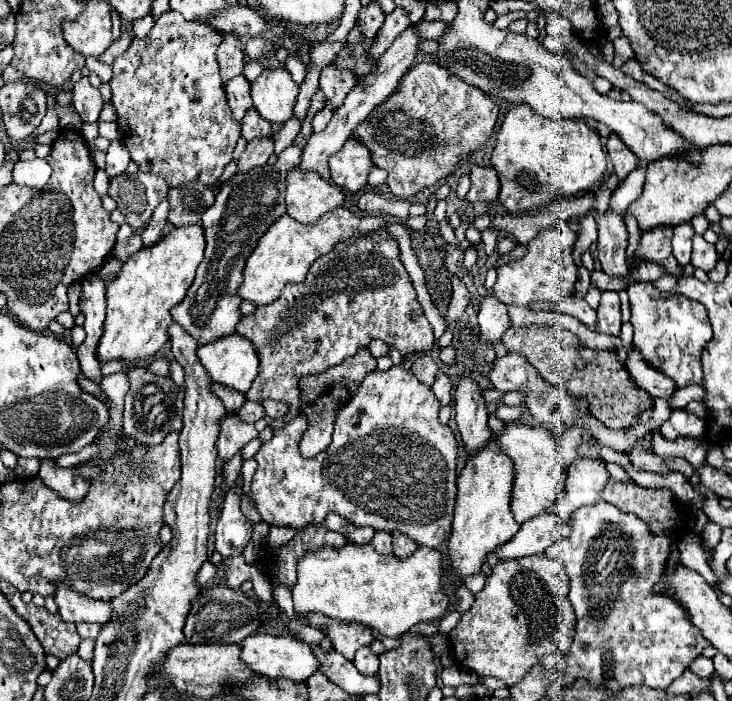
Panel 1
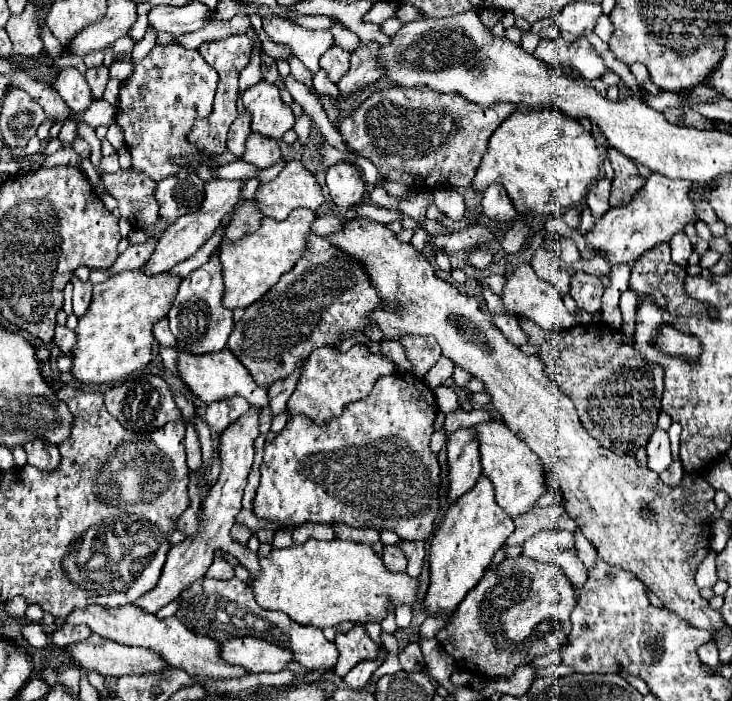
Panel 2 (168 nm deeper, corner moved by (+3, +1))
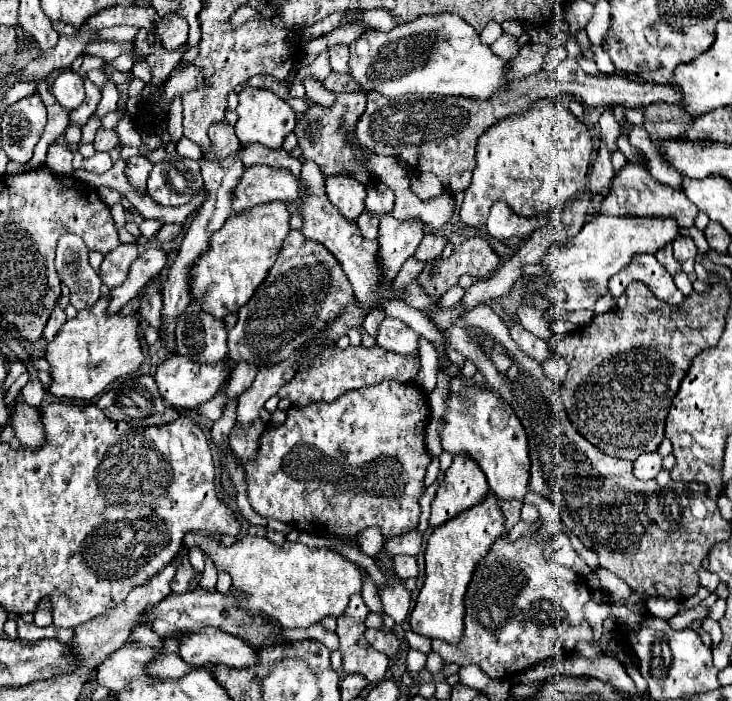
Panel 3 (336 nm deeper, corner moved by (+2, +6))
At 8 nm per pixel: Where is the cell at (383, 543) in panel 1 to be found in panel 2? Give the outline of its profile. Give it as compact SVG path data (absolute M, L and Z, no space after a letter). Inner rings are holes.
M385 545L383 551L383 563L393 573L403 573L407 569L407 557L399 549L399 545Z

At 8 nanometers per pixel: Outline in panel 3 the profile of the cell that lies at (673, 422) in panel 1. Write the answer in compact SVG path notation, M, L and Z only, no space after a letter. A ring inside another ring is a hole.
M644 452L638 456L638 460L634 462L634 476L642 478L642 480L650 480L656 478L656 474L662 470L662 456L660 452Z

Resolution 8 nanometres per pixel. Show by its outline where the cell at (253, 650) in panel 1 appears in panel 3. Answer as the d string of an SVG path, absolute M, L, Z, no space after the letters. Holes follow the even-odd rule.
M206 628L200 632L184 634L180 642L180 658L202 666L202 664L224 664L230 668L246 668L258 662L258 650L240 640L238 636L226 634L218 628Z

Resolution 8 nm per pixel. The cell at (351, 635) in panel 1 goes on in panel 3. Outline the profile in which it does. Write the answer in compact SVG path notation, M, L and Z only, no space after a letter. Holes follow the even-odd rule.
M352 596L350 610L338 618L336 634L340 638L340 652L342 652L342 668L344 672L360 672L368 678L368 682L378 682L384 678L388 668L388 656L374 650L364 632L364 620L368 616L368 608L362 600L362 596Z

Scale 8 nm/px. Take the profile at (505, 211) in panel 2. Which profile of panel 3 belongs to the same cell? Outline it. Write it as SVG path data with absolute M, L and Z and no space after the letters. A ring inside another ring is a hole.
M496 200L492 204L490 214L488 214L488 222L486 222L488 234L492 234L498 240L512 238L512 236L528 238L540 226L542 226L540 218L536 218L536 222L530 222L528 218L514 214L504 200Z

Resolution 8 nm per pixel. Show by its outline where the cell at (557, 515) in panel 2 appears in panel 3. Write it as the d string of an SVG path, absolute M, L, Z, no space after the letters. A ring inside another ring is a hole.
M498 500L498 504L500 504L502 514L506 518L506 528L510 530L512 524L516 524L520 520L520 500Z

